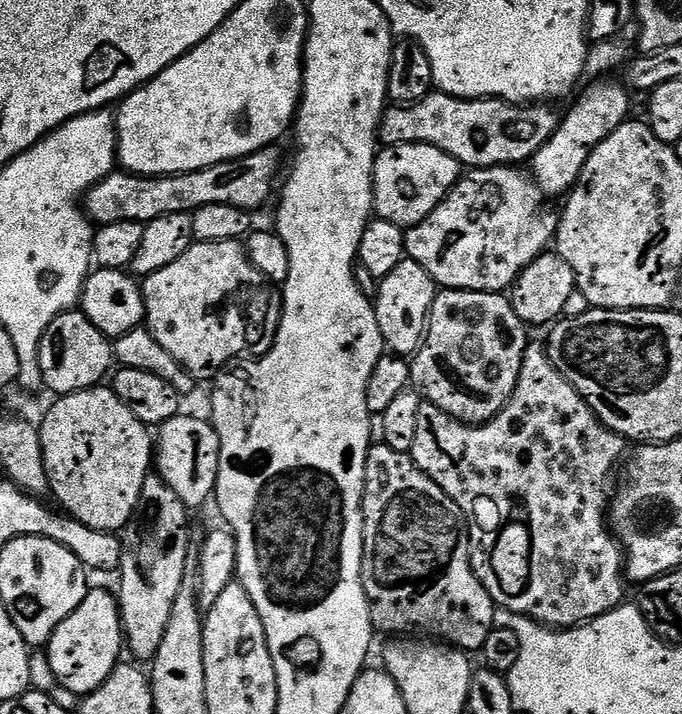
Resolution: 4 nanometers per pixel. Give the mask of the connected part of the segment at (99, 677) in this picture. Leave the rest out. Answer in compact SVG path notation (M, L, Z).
M93 587L86 594L86 598L82 598L78 610L74 610L74 614L67 616L56 627L46 645L46 653L57 685L61 689L64 687L66 691L73 692L76 698L83 698L89 696L94 690L98 690L98 686L102 686L102 682L110 678L116 665L121 663L120 648L122 652L125 644L124 626L120 622L120 606L117 597L113 593L111 596L104 588Z

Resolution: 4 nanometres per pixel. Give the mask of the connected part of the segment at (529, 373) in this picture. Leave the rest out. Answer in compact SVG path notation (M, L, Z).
M532 342L524 352L522 370L514 394L493 420L488 421L487 424L463 424L461 420L446 414L438 406L427 402L421 403L418 410L418 435L414 437L414 446L410 455L412 461L460 507L462 514L467 518L468 534L472 537L472 569L490 594L492 601L503 611L527 616L529 620L534 620L538 624L563 630L589 624L594 618L619 608L625 603L626 557L620 541L612 535L609 521L606 519L610 512L610 501L614 495L612 471L615 470L616 463L623 458L624 447L626 447L624 437L607 428L596 417L588 401L582 398L582 394L578 394L575 386L557 370L554 362L548 357L547 347L543 343Z

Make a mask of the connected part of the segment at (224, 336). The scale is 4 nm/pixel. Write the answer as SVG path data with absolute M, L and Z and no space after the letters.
M231 240L230 242L206 242L205 244L193 242L190 250L186 250L186 254L182 254L182 258L178 258L178 262L170 262L170 266L162 266L162 270L143 277L142 291L144 294L144 315L146 317L147 328L154 334L154 338L158 338L159 344L167 352L174 354L174 358L178 358L180 365L190 375L197 378L212 376L215 372L222 371L235 356L240 356L243 352L249 352L247 355L252 358L265 356L272 349L272 343L276 341L276 335L280 329L280 319L284 316L284 298L281 289L273 284L270 278L263 276L252 265L248 257L247 247L239 240Z

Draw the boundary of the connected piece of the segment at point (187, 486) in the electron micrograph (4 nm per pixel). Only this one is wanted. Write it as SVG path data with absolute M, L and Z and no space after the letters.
M181 414L173 418L170 422L159 425L158 432L160 432L160 440L158 436L158 443L154 448L154 464L158 469L158 475L165 480L166 483L174 490L174 494L178 494L178 498L182 498L182 502L186 505L189 510L196 510L200 508L204 503L211 501L213 499L214 493L216 491L216 479L218 478L218 466L220 465L220 439L216 433L215 428L212 427L211 423L207 419L199 420L196 416L187 416L187 414Z

